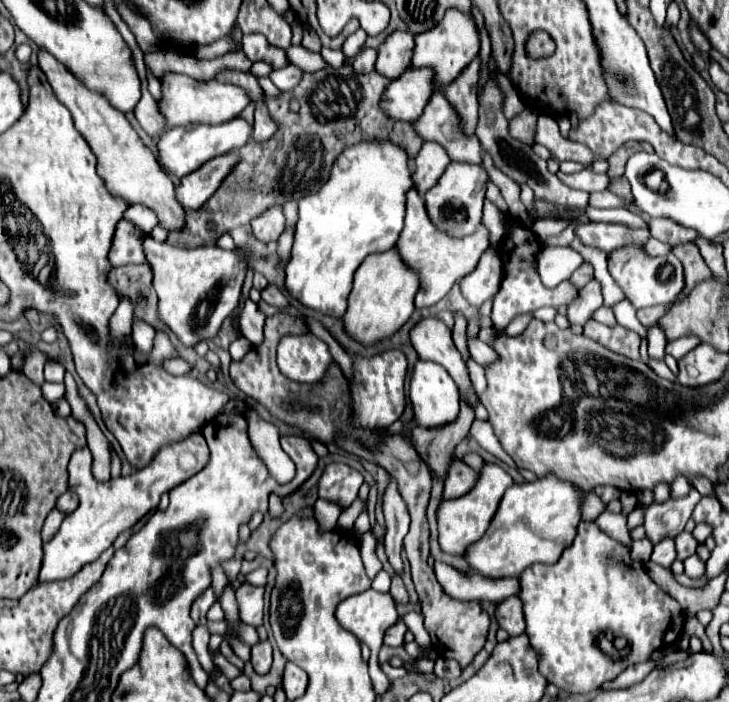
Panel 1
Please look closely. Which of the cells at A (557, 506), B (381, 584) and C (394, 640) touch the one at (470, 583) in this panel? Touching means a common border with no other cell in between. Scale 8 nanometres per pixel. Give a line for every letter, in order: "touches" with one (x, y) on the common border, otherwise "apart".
A: touches (493, 578)
B: apart
C: apart

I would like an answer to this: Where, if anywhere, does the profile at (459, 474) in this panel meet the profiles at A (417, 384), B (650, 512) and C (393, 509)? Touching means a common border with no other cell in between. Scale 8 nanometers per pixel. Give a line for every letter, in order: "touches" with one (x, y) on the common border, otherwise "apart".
A: apart
B: apart
C: apart

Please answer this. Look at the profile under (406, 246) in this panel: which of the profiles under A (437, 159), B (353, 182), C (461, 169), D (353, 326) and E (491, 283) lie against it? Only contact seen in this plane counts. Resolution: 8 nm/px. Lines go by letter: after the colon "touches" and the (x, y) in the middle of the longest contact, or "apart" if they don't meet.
A: touches (417, 191)
B: touches (404, 217)
C: touches (441, 230)
D: touches (410, 270)
E: touches (476, 264)

